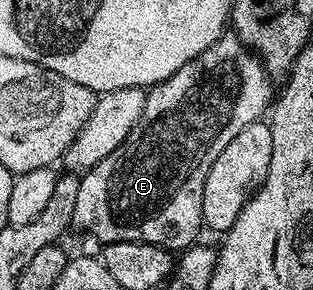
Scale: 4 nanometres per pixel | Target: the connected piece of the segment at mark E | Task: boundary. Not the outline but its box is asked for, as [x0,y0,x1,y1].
[73,31,273,251]

